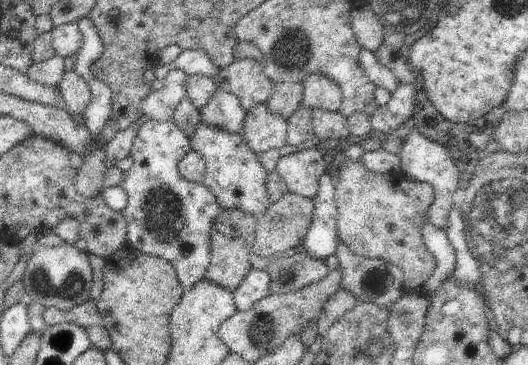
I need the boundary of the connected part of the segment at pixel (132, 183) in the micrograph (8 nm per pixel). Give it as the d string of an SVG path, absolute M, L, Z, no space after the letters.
M147 120L139 127L129 151L133 165L119 183L128 197L126 207L120 211L127 223L126 244L171 263L183 290L204 278L211 256L209 233L222 209L209 187L201 181L186 181L179 174L178 164L189 151L188 137L172 120Z

